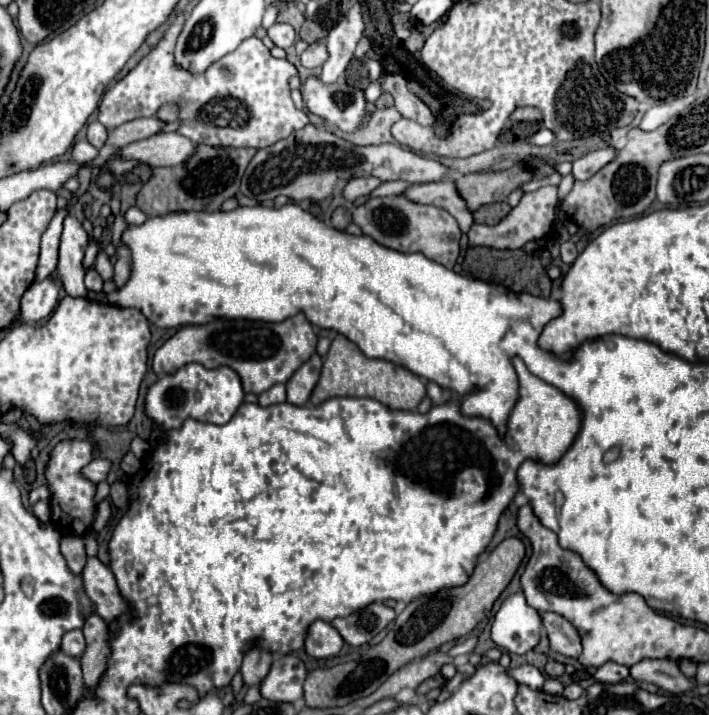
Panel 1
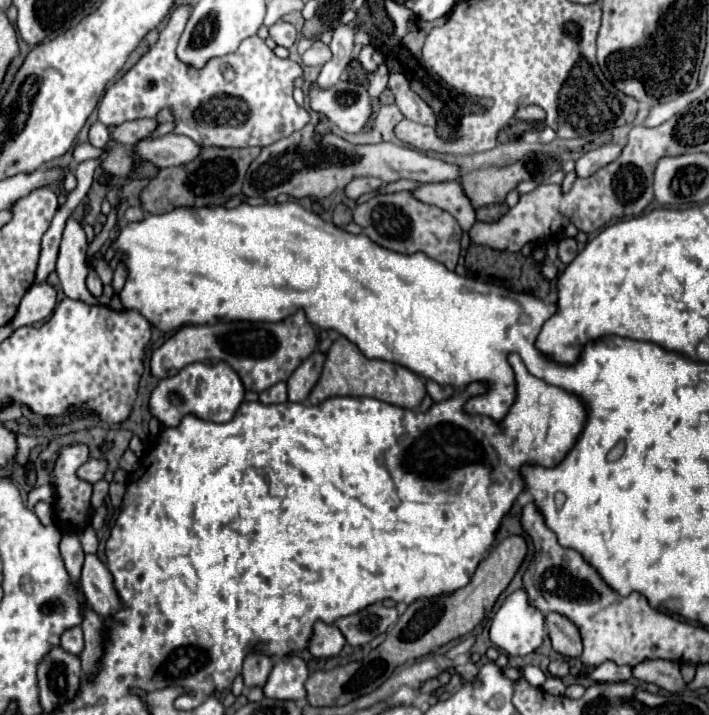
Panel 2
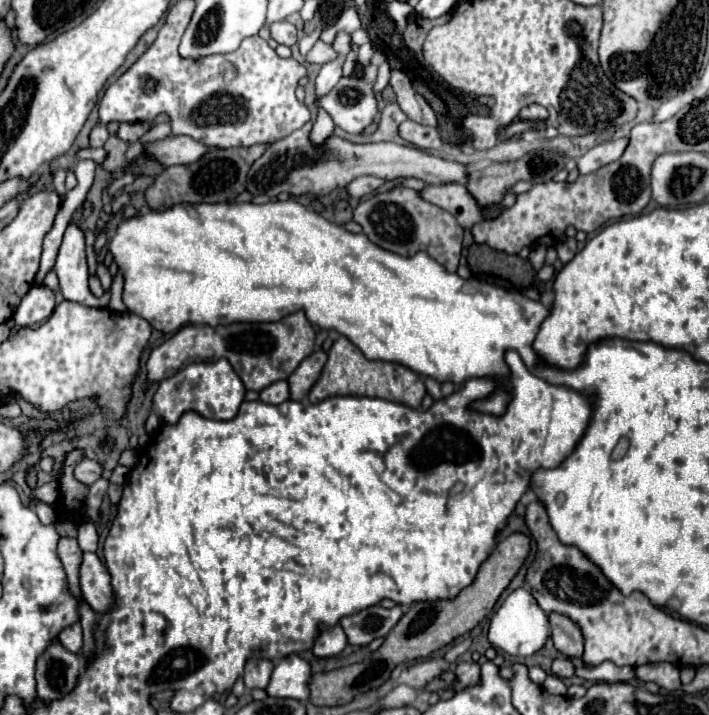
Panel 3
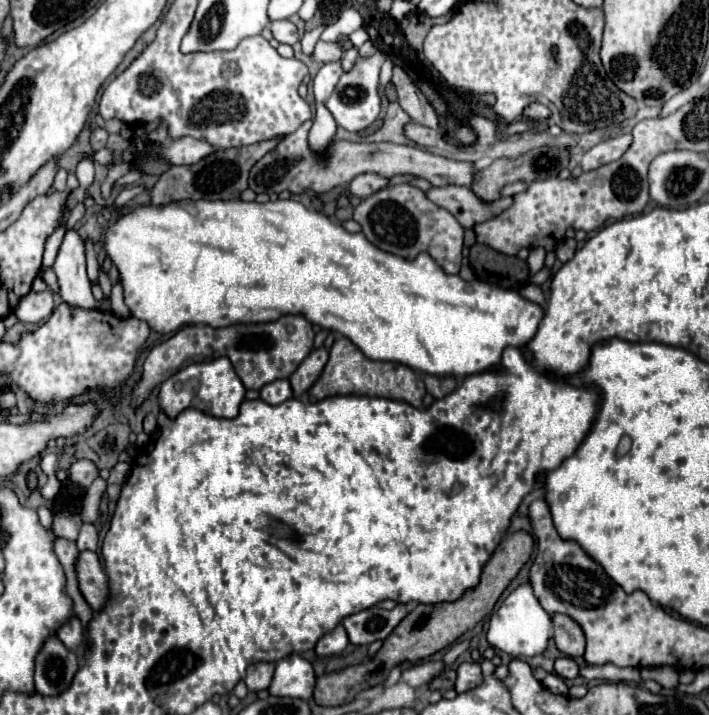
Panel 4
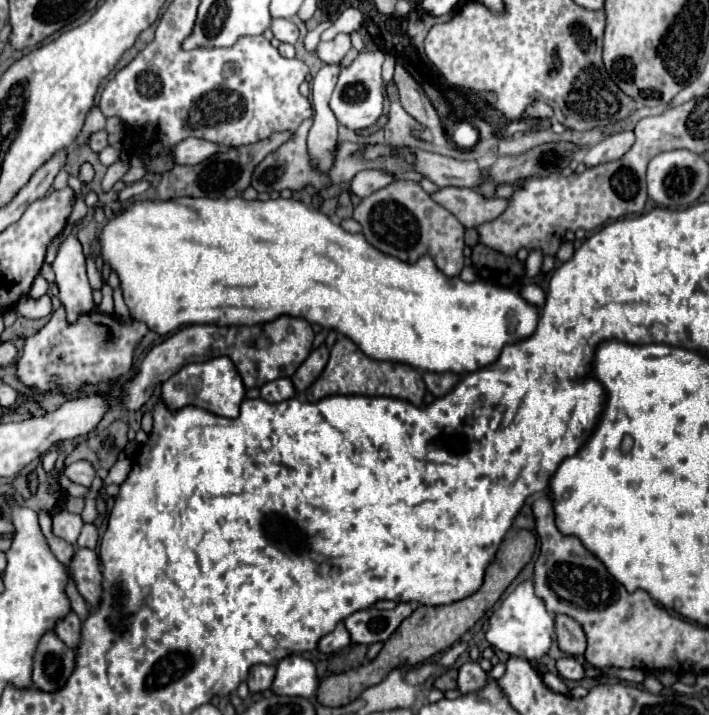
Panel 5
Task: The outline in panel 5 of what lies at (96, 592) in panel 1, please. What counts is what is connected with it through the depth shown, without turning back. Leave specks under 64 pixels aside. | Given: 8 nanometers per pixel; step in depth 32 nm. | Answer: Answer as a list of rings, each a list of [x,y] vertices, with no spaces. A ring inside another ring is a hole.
[[[88,548],[76,550],[76,556],[72,558],[72,564],[70,564],[70,572],[84,600],[92,604],[92,608],[98,608],[100,596],[102,596],[102,570],[100,570],[96,552]]]

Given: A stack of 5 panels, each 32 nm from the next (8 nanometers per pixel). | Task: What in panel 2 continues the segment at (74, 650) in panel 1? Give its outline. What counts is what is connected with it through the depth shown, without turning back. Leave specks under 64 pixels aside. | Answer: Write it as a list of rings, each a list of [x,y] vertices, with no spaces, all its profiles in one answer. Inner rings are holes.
[[[70,628],[62,634],[62,644],[60,644],[68,654],[76,654],[80,656],[82,648],[84,648],[84,638],[82,638],[82,628]]]

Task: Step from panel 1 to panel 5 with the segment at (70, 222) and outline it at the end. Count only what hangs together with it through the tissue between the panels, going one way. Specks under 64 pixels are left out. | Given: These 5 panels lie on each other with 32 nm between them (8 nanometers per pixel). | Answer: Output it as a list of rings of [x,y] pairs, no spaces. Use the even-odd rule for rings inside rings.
[[[68,234],[66,240],[60,244],[52,268],[56,272],[56,284],[60,288],[58,296],[66,306],[68,320],[74,322],[78,314],[90,312],[96,306],[86,276],[86,258],[82,252],[82,244],[74,234]]]

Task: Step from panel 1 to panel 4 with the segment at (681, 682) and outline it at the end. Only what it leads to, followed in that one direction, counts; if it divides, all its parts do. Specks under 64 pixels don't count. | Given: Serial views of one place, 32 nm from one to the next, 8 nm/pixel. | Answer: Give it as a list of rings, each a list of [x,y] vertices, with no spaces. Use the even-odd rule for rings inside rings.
[[[654,666],[654,668],[640,668],[642,680],[656,680],[662,688],[676,688],[678,686],[678,670],[672,666]]]

